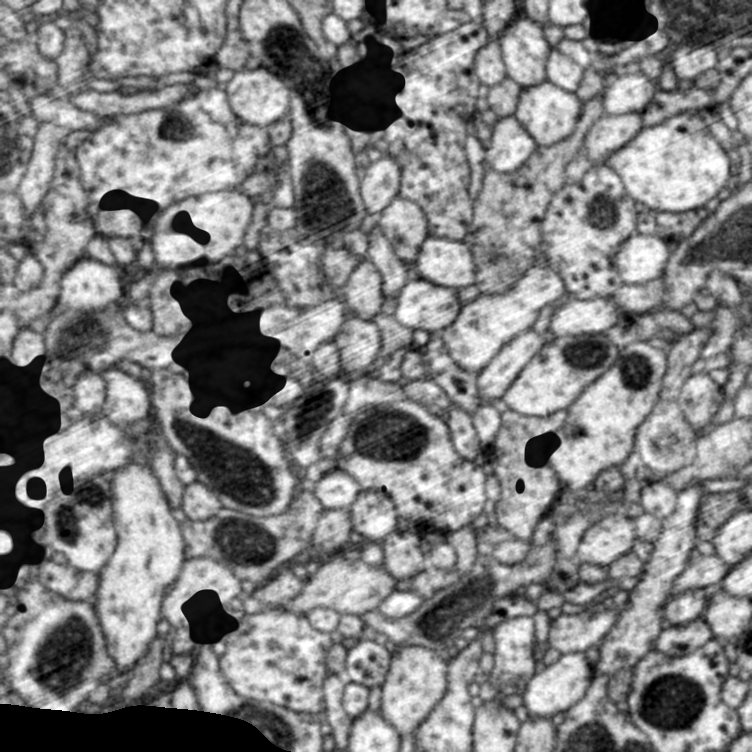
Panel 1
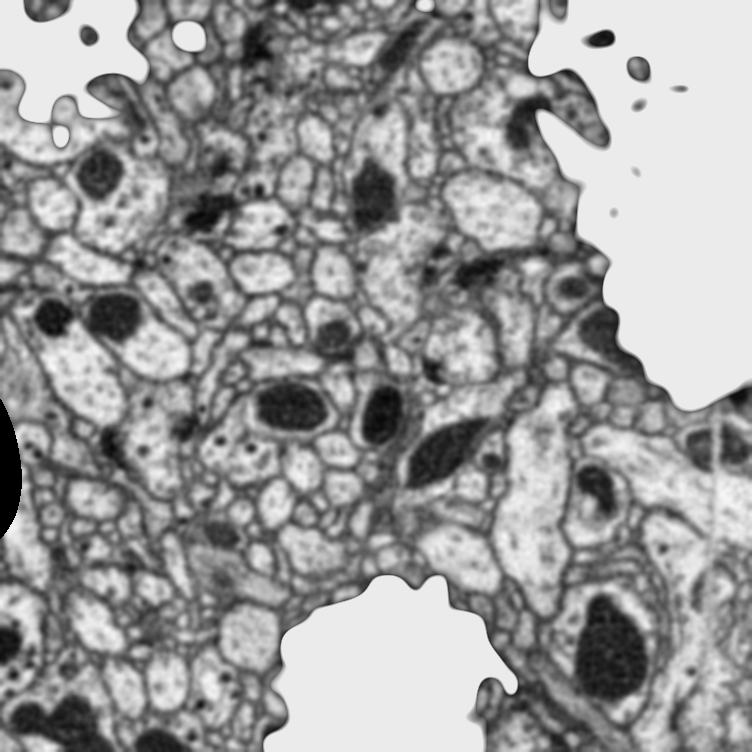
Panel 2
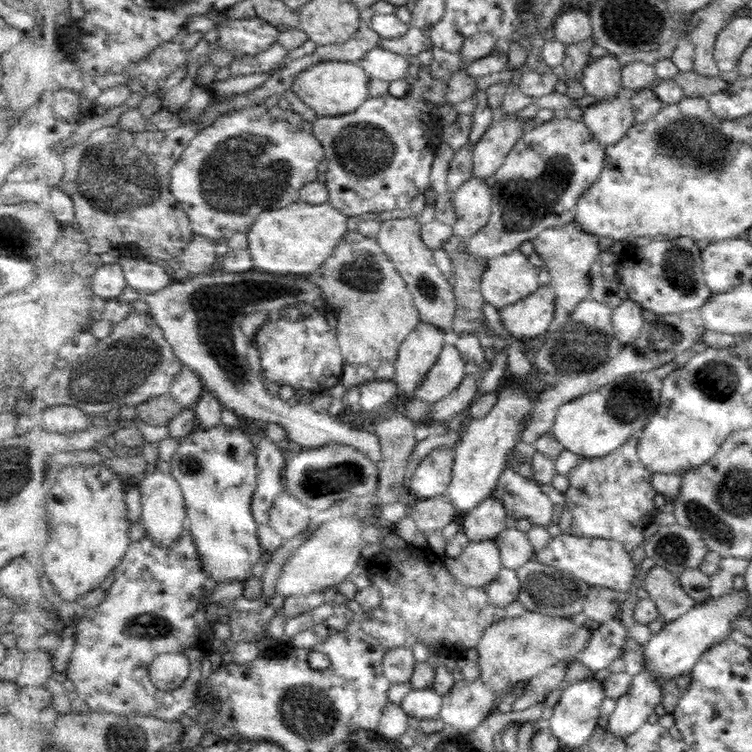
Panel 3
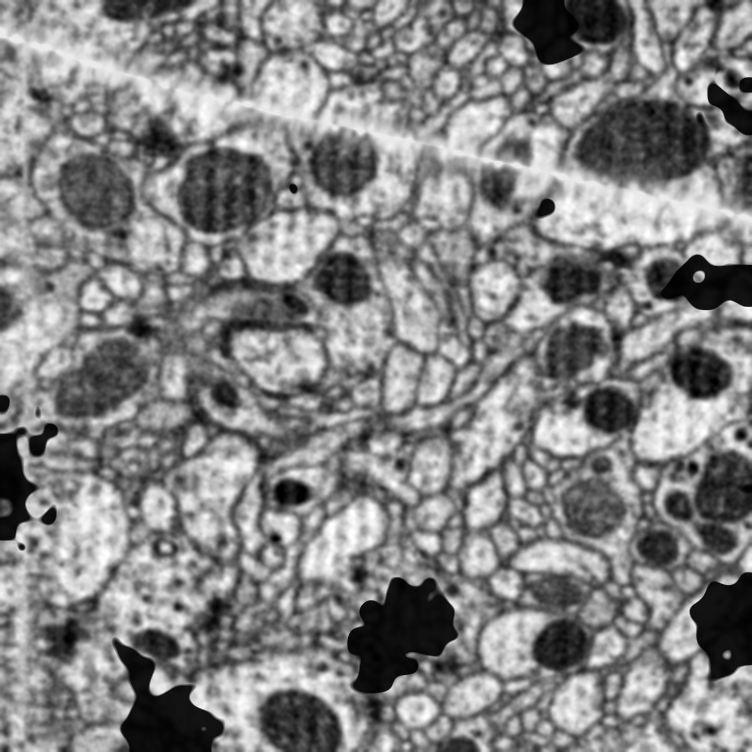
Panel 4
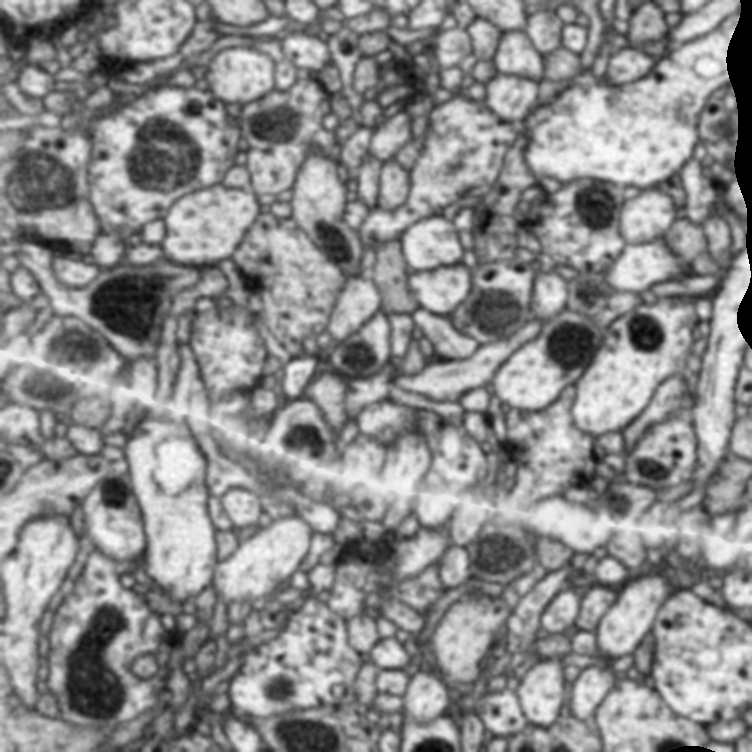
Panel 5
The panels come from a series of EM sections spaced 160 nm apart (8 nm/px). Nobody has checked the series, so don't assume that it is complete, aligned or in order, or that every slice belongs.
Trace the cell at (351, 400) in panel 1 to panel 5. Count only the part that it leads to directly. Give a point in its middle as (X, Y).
(449, 381)

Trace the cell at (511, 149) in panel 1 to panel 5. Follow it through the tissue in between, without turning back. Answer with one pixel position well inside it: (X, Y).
(513, 97)

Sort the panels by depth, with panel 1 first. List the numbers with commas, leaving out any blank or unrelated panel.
1, 2, 5, 3, 4

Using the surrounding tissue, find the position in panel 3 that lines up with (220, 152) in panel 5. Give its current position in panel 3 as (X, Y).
(304, 170)

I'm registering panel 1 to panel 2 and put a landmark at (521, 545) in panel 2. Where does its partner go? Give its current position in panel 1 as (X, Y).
(155, 559)

